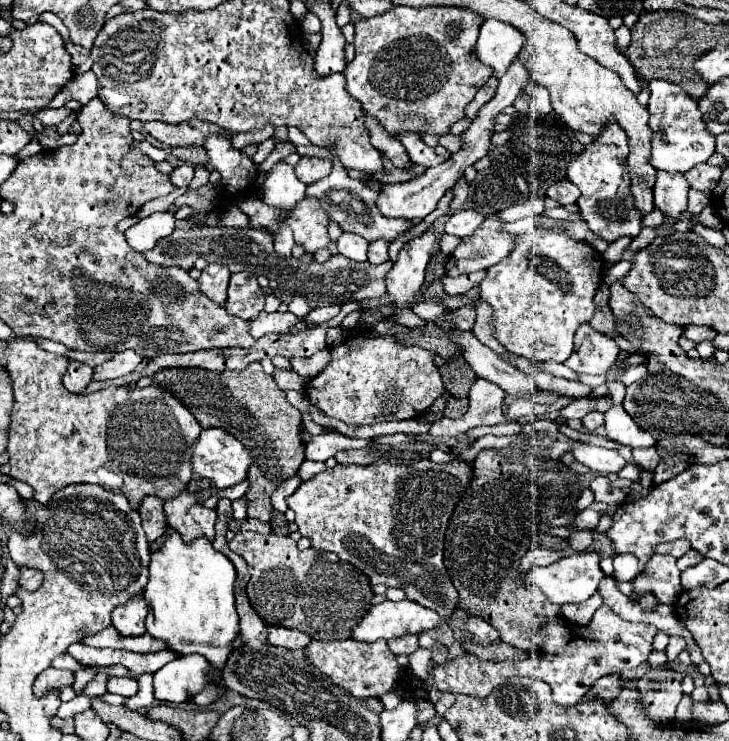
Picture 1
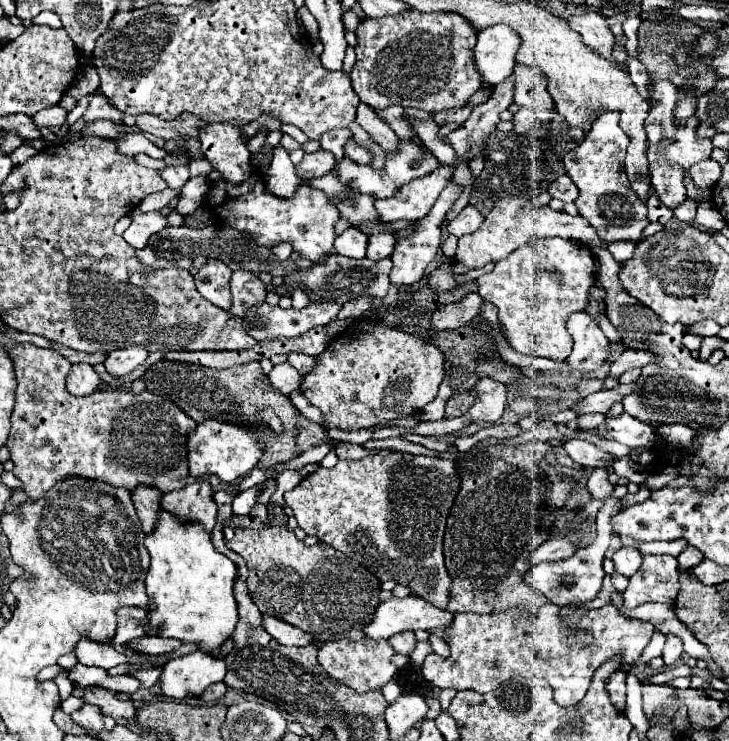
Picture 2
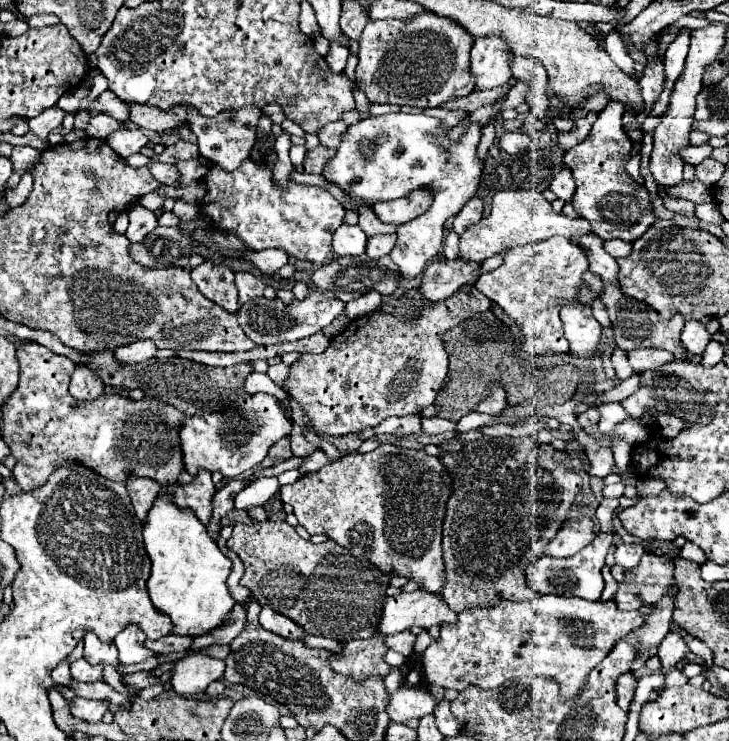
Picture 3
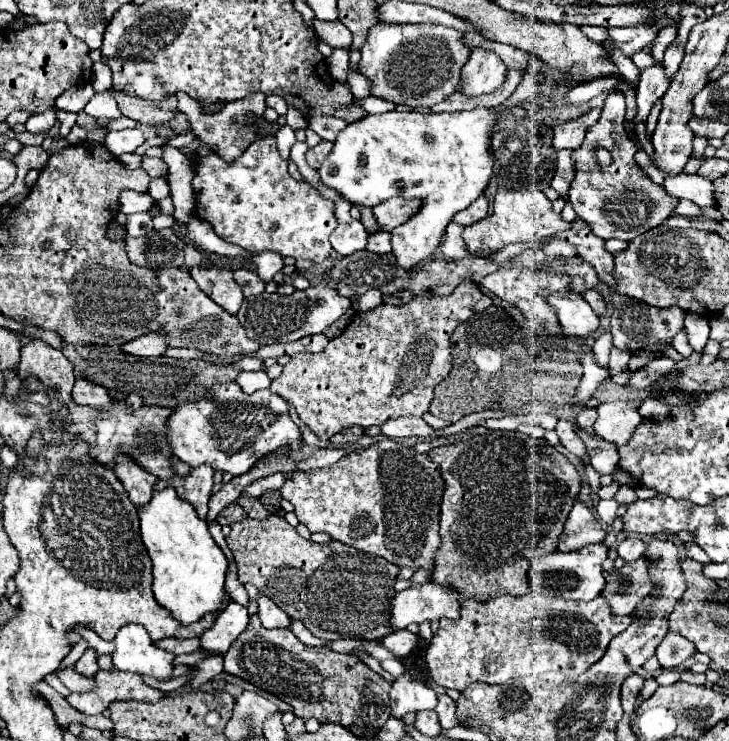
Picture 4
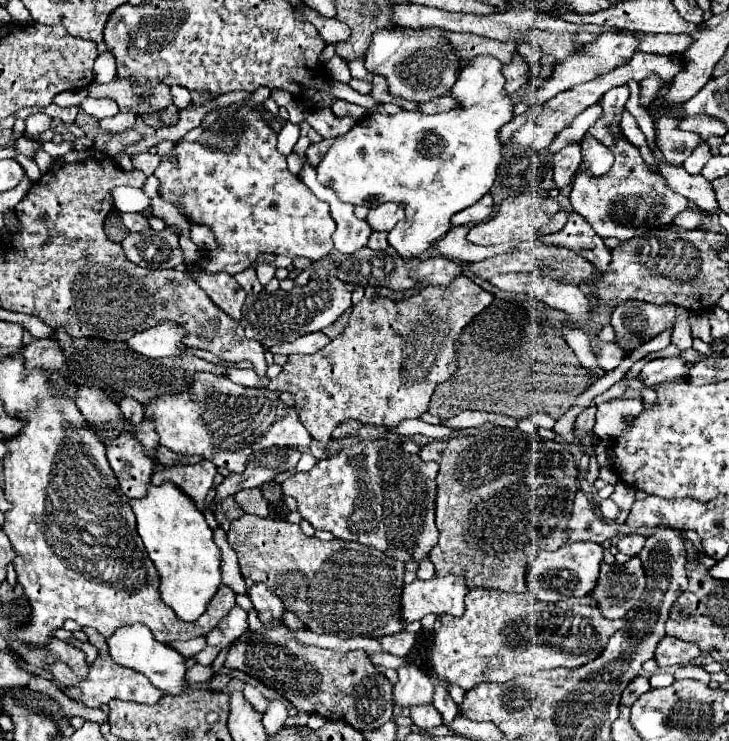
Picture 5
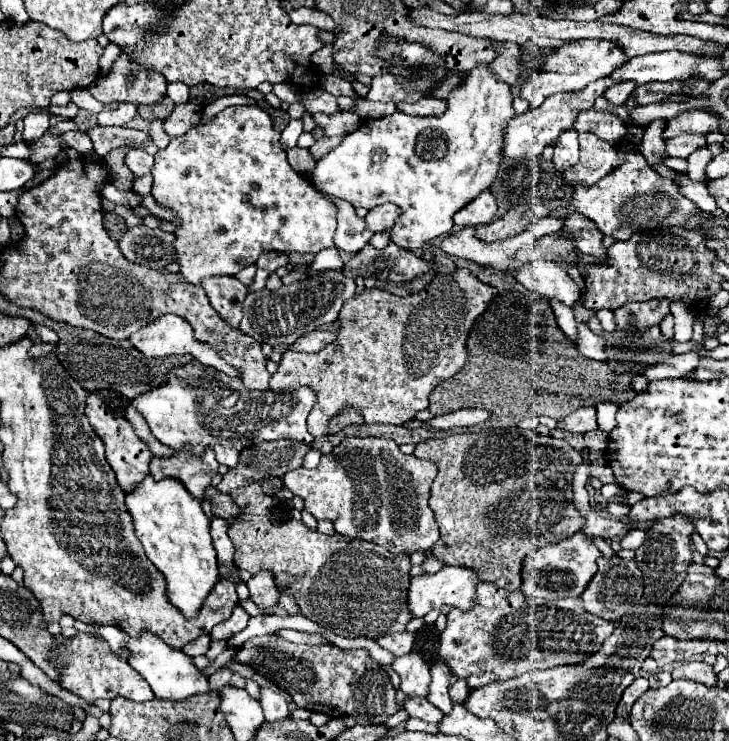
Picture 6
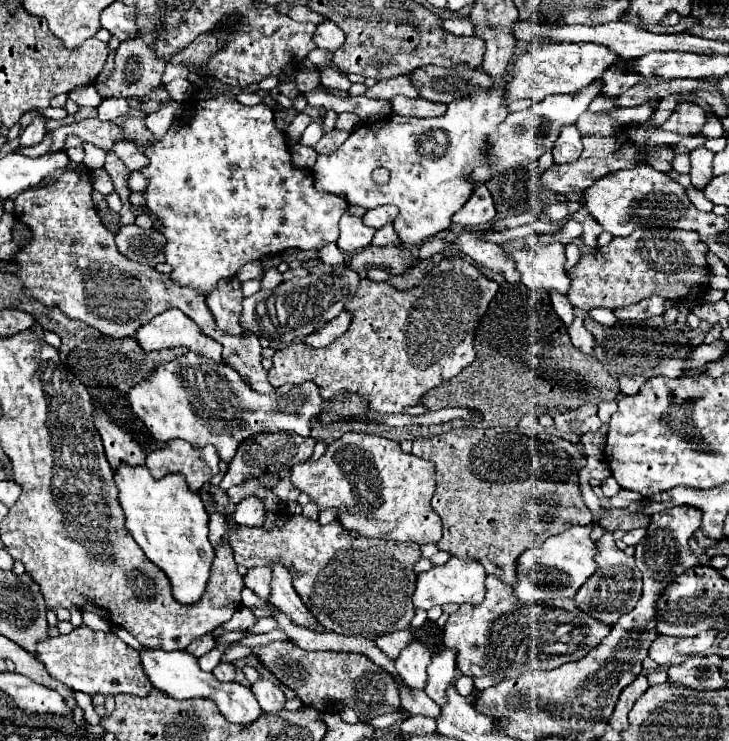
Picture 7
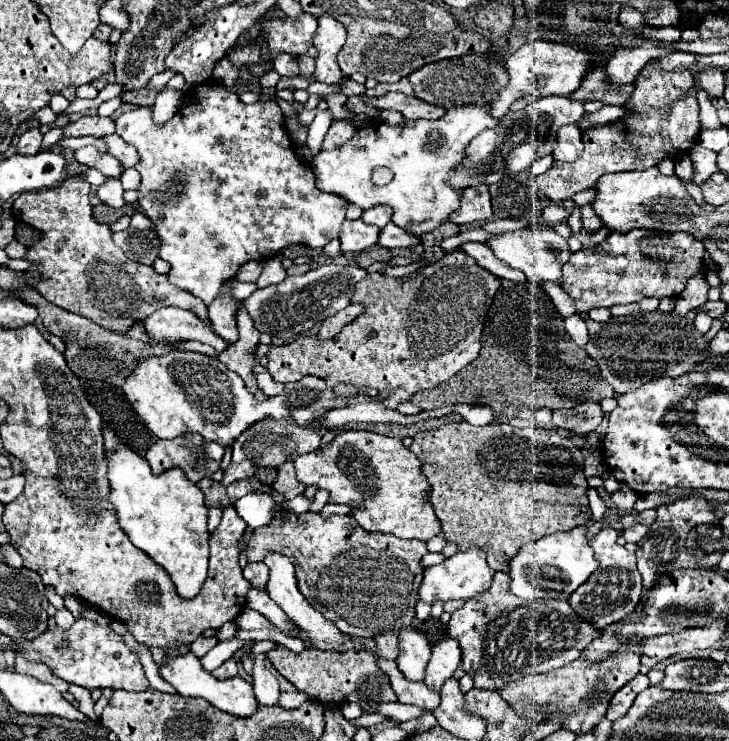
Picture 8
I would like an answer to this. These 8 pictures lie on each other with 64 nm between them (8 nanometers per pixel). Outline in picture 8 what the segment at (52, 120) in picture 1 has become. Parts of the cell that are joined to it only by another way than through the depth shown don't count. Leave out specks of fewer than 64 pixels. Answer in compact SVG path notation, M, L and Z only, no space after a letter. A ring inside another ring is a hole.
M40 128L26 130L20 136L18 142L20 142L20 148L18 148L20 154L36 154L40 150L40 144L42 144L42 132L40 132Z

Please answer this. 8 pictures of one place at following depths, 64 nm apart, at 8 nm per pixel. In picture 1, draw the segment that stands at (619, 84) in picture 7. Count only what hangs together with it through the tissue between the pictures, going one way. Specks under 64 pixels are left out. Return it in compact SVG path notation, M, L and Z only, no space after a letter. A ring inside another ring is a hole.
M610 122L610 126L606 126L606 130L602 130L602 134L594 138L594 142L586 146L582 154L570 158L568 166L568 178L580 190L580 198L576 202L580 214L588 228L606 242L614 242L622 236L636 238L642 230L642 214L634 210L630 196L630 176L626 163L628 153L626 134L622 134L622 128L618 128L616 122Z

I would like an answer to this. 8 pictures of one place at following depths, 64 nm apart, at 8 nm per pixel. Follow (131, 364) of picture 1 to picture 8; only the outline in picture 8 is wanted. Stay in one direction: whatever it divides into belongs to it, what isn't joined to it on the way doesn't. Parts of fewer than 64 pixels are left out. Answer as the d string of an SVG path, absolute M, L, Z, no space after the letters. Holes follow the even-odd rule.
M170 306L170 308L154 312L150 318L146 318L144 330L154 342L162 342L162 344L170 344L170 342L178 344L184 340L196 340L196 342L212 346L218 354L226 350L226 342L218 338L210 326L206 326L200 318L194 318L194 314L182 308Z

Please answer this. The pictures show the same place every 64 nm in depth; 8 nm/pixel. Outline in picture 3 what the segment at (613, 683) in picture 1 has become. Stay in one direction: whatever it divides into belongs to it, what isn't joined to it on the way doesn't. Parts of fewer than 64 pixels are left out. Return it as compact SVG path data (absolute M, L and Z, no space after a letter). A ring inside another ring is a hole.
M632 674L618 676L618 682L616 682L616 700L618 700L618 706L622 710L626 710L626 712L628 712L628 706L632 702L634 688L636 688L636 678Z

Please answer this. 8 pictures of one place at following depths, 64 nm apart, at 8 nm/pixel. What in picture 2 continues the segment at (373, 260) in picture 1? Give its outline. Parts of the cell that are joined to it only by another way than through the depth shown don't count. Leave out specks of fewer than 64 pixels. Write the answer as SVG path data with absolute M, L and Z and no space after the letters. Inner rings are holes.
M374 234L374 236L370 236L368 254L366 254L368 260L376 262L376 260L392 256L392 252L394 252L394 236L392 234Z

